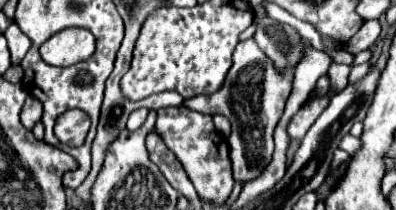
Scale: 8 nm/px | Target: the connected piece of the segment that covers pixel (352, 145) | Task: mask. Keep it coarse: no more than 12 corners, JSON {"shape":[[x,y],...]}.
{"shape":[[347,134],[339,144],[339,148],[350,156],[361,146],[361,140]]}

